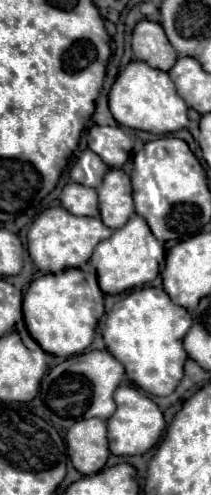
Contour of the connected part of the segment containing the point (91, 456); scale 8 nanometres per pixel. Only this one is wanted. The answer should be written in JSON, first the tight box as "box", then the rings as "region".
{"box":[66,417,110,475],"region":[[[92,417],[78,421],[66,433],[66,445],[72,465],[82,475],[98,473],[110,455],[106,439],[106,421]]]}

